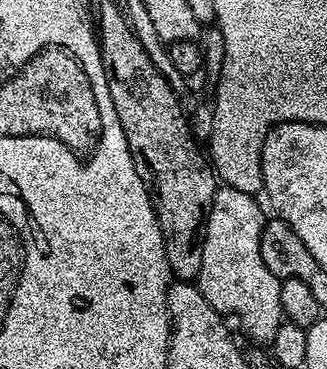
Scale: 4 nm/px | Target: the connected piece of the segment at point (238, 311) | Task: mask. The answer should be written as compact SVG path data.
M228 185L217 189L214 202L208 210L207 222L204 223L202 269L197 276L196 285L217 313L229 317L236 316L243 330L252 339L266 344L272 340L284 319L280 280L266 269L265 262L262 261L261 230L264 229L266 218L262 216L257 202L255 197L244 191L234 190Z

